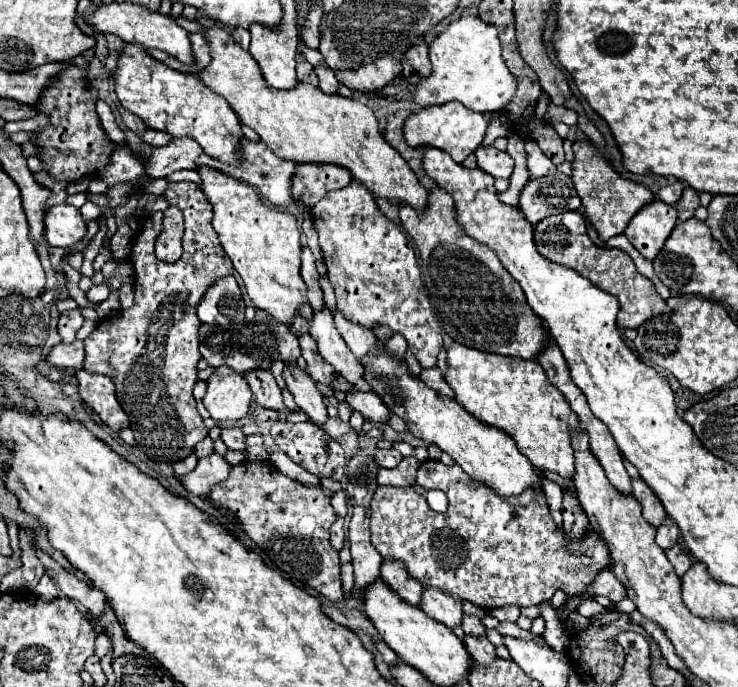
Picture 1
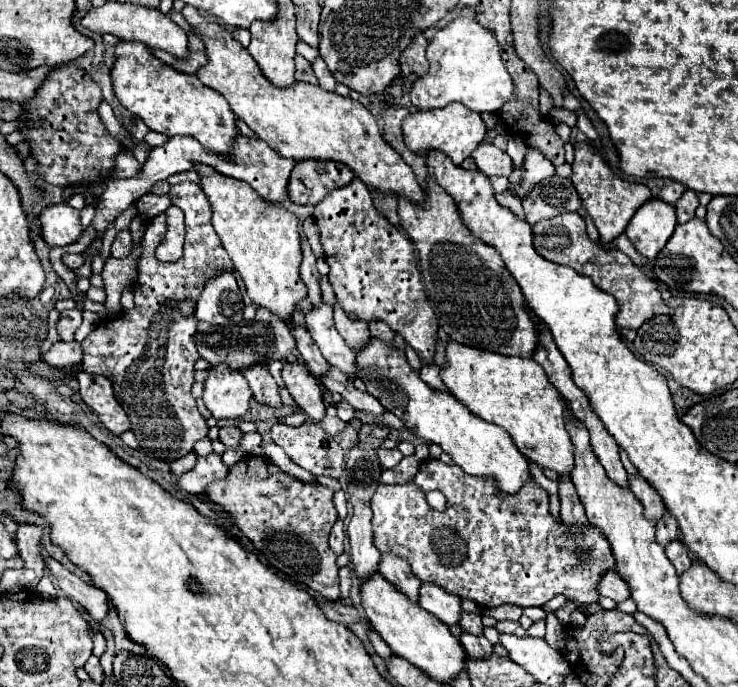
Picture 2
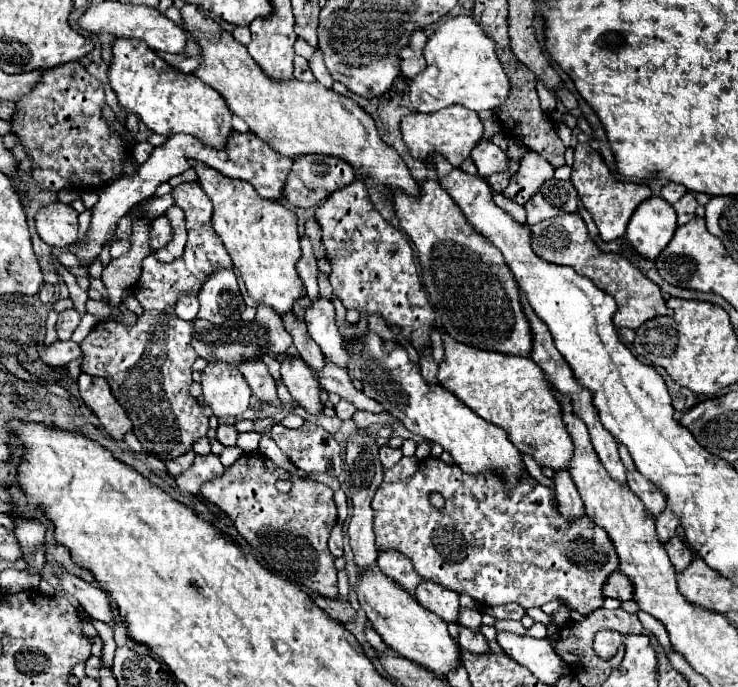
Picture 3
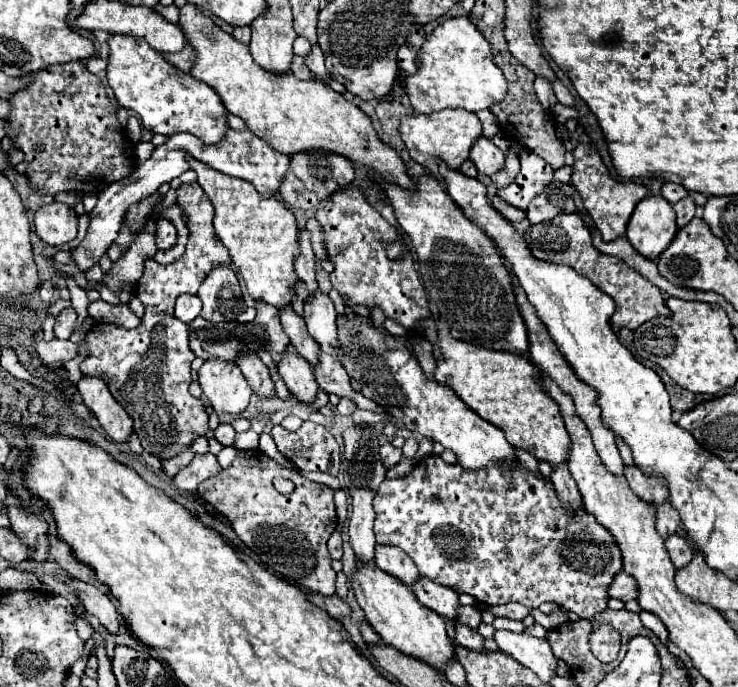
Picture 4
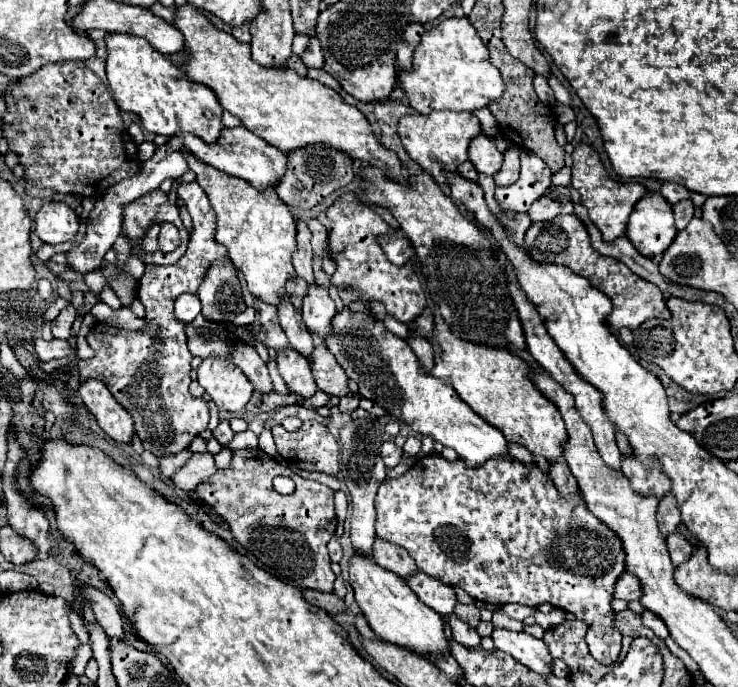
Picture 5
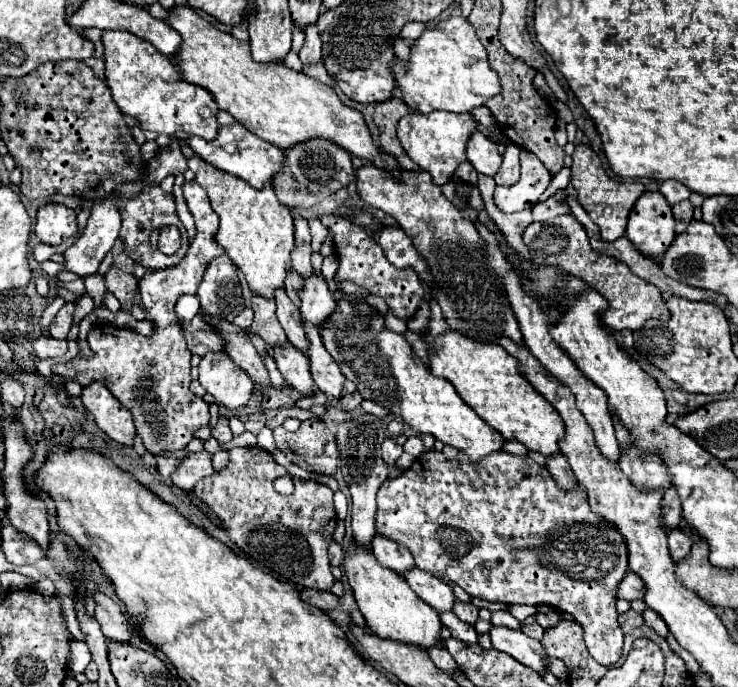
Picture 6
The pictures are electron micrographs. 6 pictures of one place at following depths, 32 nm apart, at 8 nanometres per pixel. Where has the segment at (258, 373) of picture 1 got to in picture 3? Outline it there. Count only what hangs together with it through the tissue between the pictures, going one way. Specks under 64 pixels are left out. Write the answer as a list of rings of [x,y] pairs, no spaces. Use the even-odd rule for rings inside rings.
[[[252,360],[252,362],[244,362],[240,368],[242,376],[248,380],[254,396],[260,402],[280,402],[278,394],[276,394],[276,380],[270,376],[268,366],[260,360]]]

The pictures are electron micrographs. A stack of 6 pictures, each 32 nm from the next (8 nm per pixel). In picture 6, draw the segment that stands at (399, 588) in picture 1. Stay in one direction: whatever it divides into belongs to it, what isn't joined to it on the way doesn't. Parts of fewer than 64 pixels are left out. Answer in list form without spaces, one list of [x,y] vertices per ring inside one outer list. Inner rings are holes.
[[[376,534],[372,540],[372,554],[382,566],[394,570],[400,576],[404,576],[410,568],[414,568],[414,558],[408,552],[408,548],[392,540],[386,540],[380,534]]]

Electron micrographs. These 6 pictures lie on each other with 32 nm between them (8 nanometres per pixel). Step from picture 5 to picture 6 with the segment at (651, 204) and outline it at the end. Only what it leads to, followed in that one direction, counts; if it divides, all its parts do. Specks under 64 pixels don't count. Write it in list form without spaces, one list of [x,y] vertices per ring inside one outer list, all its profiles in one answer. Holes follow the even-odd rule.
[[[644,192],[638,198],[630,212],[626,236],[638,252],[646,256],[664,256],[676,230],[672,208],[660,192]]]

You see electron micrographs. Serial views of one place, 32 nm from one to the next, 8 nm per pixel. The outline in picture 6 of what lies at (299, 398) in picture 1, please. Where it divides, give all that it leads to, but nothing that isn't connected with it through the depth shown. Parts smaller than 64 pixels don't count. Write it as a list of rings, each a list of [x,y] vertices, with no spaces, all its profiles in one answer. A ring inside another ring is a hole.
[[[294,346],[274,348],[274,360],[290,388],[298,390],[302,396],[310,396],[314,392],[314,382],[308,366],[310,362],[300,350],[296,350]]]

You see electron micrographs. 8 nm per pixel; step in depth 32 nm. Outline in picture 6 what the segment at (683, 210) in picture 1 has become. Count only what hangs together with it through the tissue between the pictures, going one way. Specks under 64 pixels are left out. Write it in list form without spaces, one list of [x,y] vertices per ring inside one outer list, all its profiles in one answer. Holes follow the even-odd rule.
[[[682,200],[682,202],[678,202],[678,204],[672,206],[674,218],[676,218],[676,232],[678,232],[678,234],[684,232],[686,226],[690,224],[690,220],[692,220],[692,210],[694,210],[694,208],[692,208],[690,200]]]

